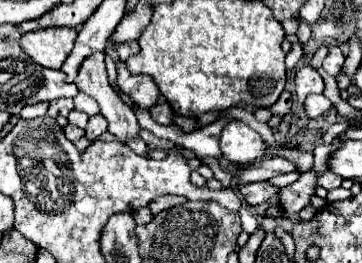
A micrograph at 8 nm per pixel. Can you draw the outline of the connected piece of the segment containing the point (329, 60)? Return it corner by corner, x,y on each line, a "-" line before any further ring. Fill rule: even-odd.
331,46
327,58
323,60
323,68
325,68
331,76
337,76
337,74
341,72
341,68
343,68
343,62
345,62
345,56
343,56
343,52
339,50
339,46

